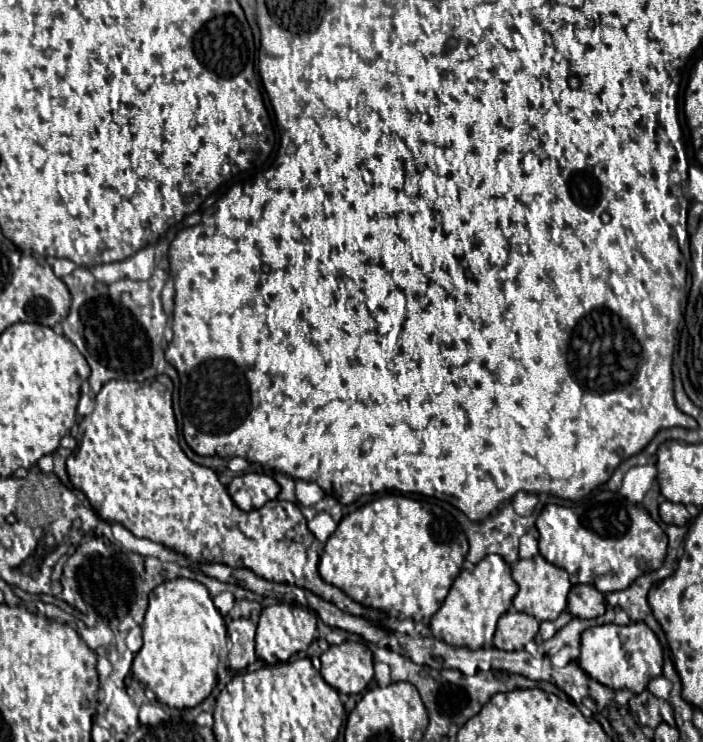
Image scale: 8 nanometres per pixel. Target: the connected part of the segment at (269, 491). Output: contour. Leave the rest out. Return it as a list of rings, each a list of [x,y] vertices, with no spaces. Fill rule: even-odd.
[[[243,474],[233,478],[233,482],[227,486],[233,502],[249,512],[253,508],[261,508],[265,502],[275,500],[281,486],[267,474]]]

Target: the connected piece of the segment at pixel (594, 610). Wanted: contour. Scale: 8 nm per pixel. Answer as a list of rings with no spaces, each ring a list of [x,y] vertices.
[[[575,584],[567,598],[567,610],[577,618],[597,618],[605,612],[605,598],[593,584]]]

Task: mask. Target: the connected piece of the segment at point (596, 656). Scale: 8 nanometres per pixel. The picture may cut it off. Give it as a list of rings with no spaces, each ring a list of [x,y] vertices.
[[[631,622],[627,626],[601,624],[587,628],[581,634],[581,670],[611,690],[627,688],[635,694],[643,692],[647,688],[647,682],[662,674],[663,662],[661,644],[651,628],[643,622]]]

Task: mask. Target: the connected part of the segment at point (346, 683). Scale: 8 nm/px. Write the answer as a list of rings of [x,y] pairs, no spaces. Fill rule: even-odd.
[[[343,642],[321,654],[321,676],[341,694],[357,694],[373,680],[373,654],[363,642]]]

